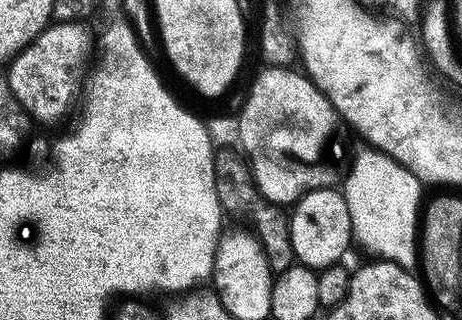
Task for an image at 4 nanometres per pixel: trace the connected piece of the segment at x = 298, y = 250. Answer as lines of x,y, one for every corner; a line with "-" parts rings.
339,188
315,189
301,197
295,205
291,206
288,217
288,239
292,244
291,254
299,264
306,265
310,269
322,270
331,265
340,264
344,252
351,250
354,245
350,212
346,205
346,199

